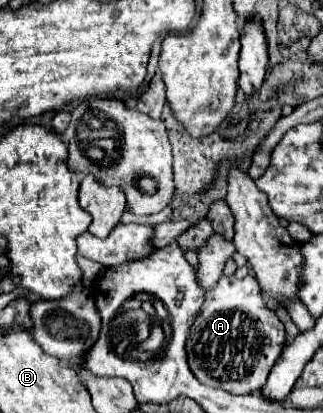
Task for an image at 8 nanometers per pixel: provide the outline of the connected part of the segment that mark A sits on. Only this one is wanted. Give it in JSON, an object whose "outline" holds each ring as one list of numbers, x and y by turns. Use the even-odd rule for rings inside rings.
{"outline":[[222,275,190,327,186,341,188,363,194,377,208,385,226,389,228,393,250,395,264,387,270,369,284,349,284,325,266,305,260,287,252,275,244,279]]}

